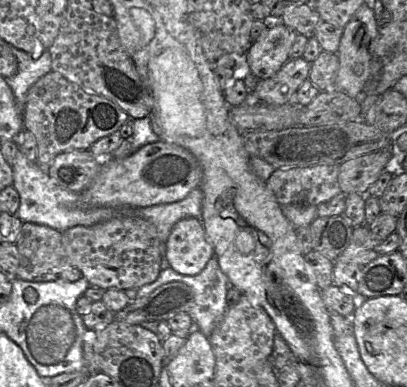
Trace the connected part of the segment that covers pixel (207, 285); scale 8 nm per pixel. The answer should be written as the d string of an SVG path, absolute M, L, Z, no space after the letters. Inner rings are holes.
M213 257L208 261L205 268L197 275L188 276L182 275L172 268L163 270L161 264L161 272L157 279L137 289L136 299L141 299L152 293L156 288L169 283L169 282L182 282L188 285L193 292L194 303L188 314L190 315L193 322L197 325L198 329L208 338L216 326L222 320L226 310L226 294L231 286L228 277L222 272L218 264L218 259Z

